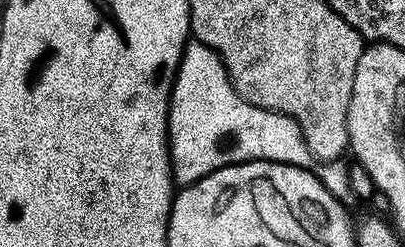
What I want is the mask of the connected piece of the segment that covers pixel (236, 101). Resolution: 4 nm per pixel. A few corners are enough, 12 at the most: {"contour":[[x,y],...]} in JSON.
{"contour":[[207,44],[169,94],[173,181],[314,165],[294,118],[240,98]]}

